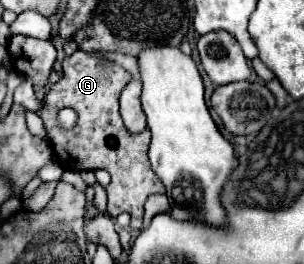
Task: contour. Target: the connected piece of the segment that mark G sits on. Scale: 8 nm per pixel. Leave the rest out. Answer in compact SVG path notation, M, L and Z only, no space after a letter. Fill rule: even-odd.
M78 52L62 62L64 78L58 80L42 98L42 108L38 116L44 120L48 140L52 142L56 160L66 170L98 170L104 168L110 172L112 180L106 188L108 192L108 216L116 218L122 212L132 216L132 228L142 226L144 202L152 194L164 194L164 186L158 176L152 172L148 162L148 144L150 132L130 134L122 124L118 112L118 96L122 88L132 80L120 64L104 60L92 52ZM60 108L72 108L78 114L78 124L70 132L56 130L56 114Z

